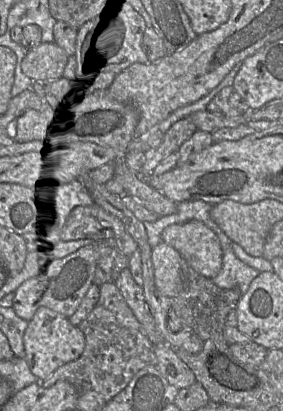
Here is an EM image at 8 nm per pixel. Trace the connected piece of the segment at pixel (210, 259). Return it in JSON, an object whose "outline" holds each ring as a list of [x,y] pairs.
{"outline":[[[188,221],[172,224],[161,234],[162,241],[173,247],[185,260],[185,263],[198,274],[213,279],[222,269],[222,249],[217,235],[200,221]]]}

